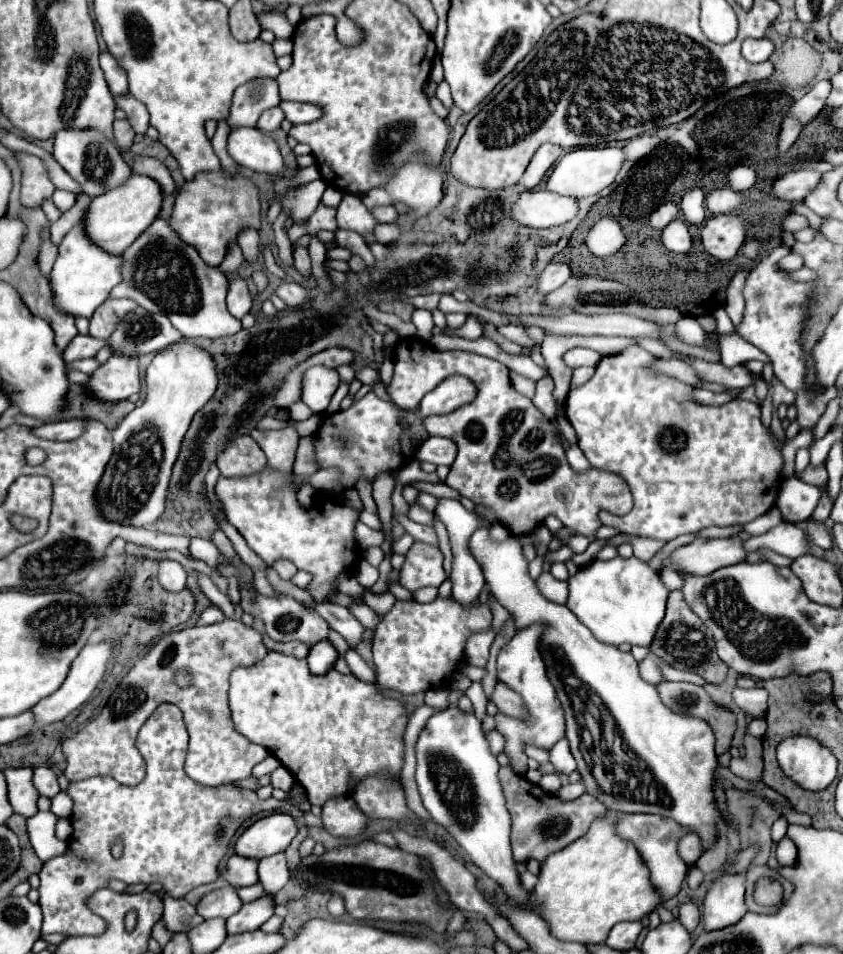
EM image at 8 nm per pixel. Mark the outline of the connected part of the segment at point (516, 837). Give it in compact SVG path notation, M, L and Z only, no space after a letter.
M509 766L499 770L499 780L503 786L503 794L507 798L507 808L513 818L511 848L513 848L513 858L517 862L527 862L527 860L543 862L551 852L563 850L567 844L581 838L587 832L593 818L607 812L603 802L595 800L595 796L591 796L591 794L583 794L583 796L579 796L575 800L567 800L567 802L559 800L557 796L547 794L537 784L515 774L513 768L509 768Z

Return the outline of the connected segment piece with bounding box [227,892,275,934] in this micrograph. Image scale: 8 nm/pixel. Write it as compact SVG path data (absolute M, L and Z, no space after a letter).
M265 892L259 900L243 904L235 916L227 918L227 932L241 934L241 932L261 928L261 924L265 924L273 916L273 910L275 910L273 900L275 900L275 894Z

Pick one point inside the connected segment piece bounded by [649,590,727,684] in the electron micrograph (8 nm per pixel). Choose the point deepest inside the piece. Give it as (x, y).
(683, 641)

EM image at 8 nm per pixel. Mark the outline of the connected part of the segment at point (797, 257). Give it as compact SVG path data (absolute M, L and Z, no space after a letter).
M791 252L779 262L779 268L788 273L801 269L801 266L803 266L803 256L799 252Z

